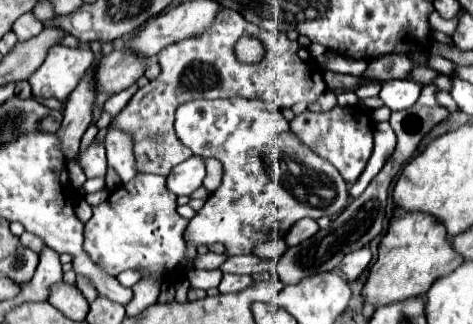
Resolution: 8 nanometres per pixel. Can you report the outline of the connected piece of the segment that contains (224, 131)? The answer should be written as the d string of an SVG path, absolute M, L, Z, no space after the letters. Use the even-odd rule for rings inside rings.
M228 98L184 102L176 110L176 134L196 156L216 158L224 168L222 184L188 222L184 232L188 246L184 268L196 256L198 244L210 246L220 242L226 246L228 256L252 254L258 242L284 238L298 220L334 216L348 204L348 190L340 172L298 142L278 108L264 100ZM268 158L276 158L280 166L286 166L286 174L278 176L280 180L272 176Z

